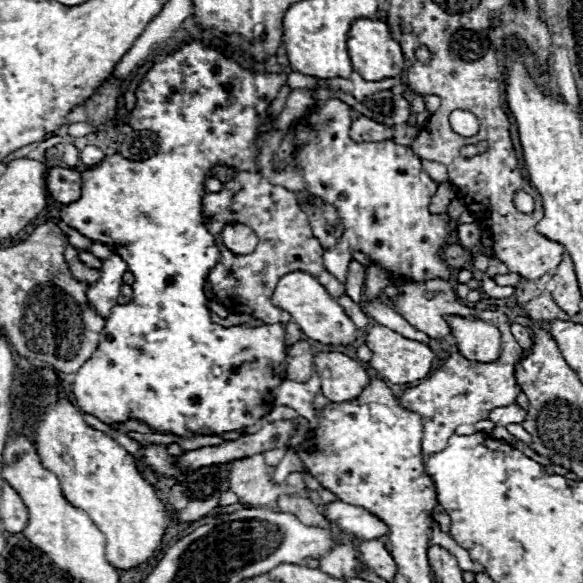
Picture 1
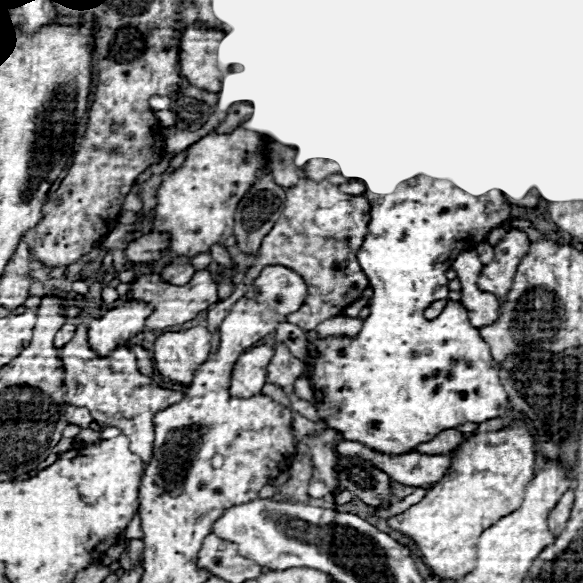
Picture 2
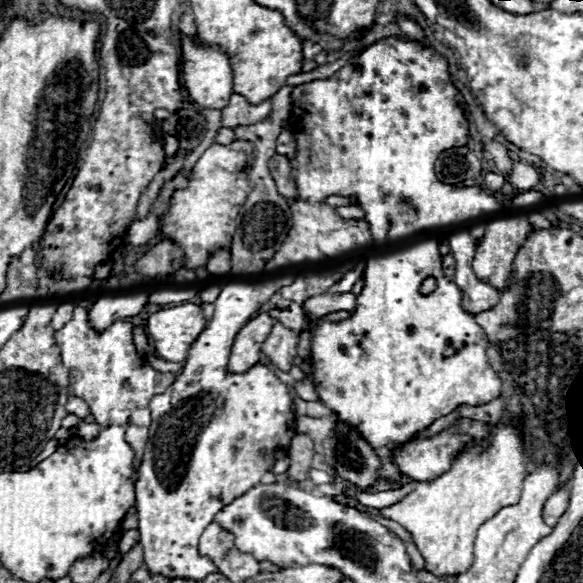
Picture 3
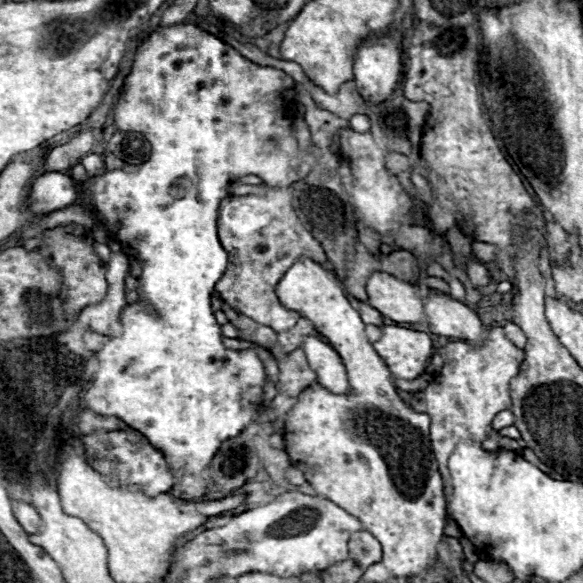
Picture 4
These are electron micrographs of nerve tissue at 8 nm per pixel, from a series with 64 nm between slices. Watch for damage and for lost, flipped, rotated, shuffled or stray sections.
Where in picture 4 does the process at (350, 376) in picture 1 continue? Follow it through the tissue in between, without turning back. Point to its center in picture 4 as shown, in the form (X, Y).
(330, 369)

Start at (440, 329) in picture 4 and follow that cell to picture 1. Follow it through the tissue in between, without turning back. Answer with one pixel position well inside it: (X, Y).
(477, 339)

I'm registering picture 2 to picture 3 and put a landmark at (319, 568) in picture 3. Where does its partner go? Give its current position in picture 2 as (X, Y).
(320, 575)

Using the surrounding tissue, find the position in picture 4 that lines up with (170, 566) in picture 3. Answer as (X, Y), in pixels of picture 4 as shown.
(411, 573)

